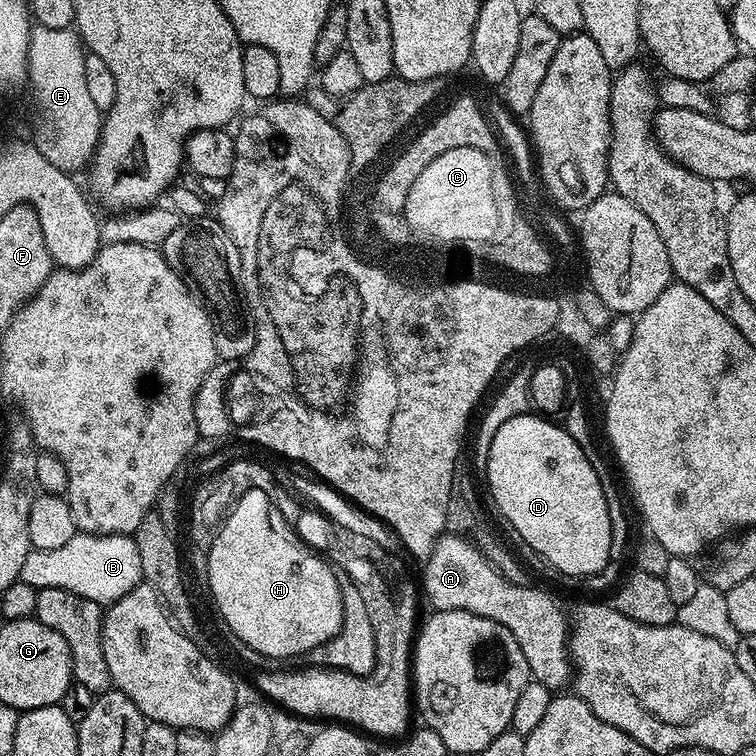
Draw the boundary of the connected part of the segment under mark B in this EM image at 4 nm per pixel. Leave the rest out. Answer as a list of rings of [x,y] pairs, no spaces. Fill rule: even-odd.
[[[77,531],[66,546],[58,550],[34,550],[26,558],[20,571],[20,579],[37,588],[70,590],[78,598],[90,598],[107,606],[134,590],[142,580],[142,562],[138,559],[138,546],[131,535],[95,536]]]

